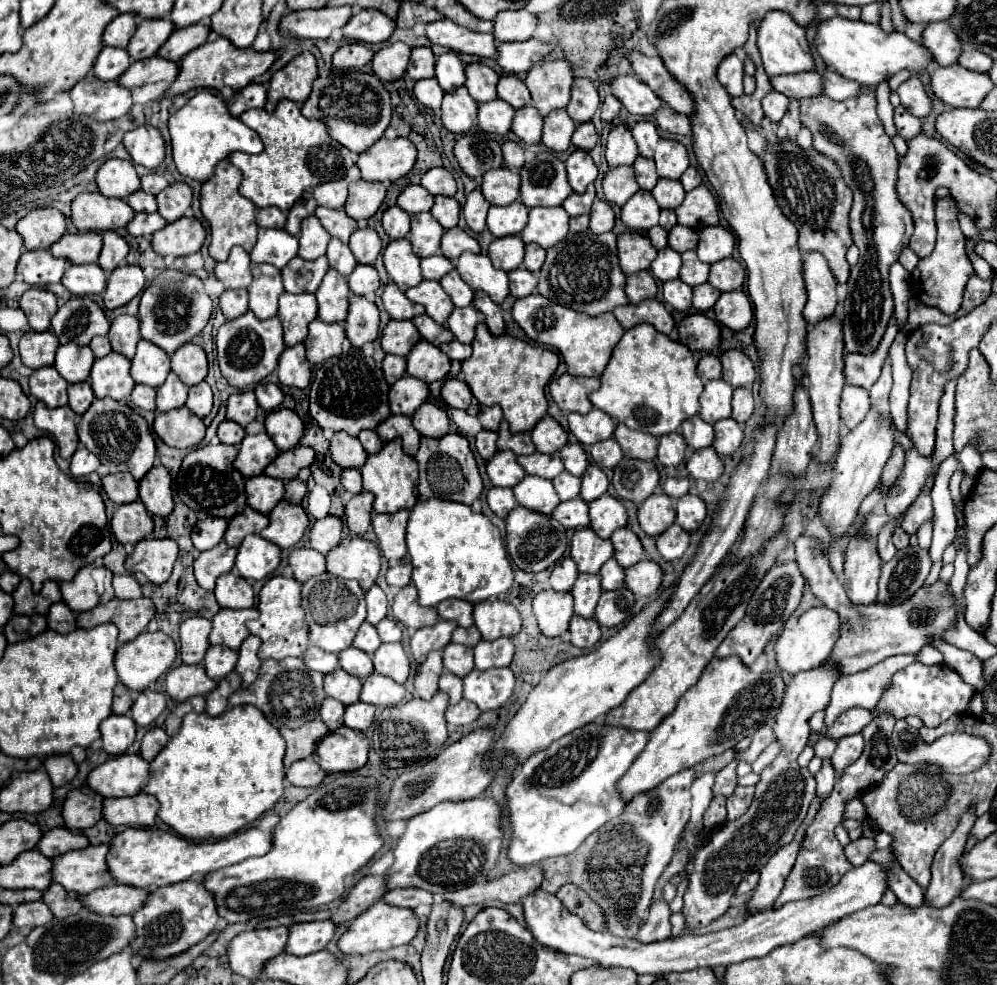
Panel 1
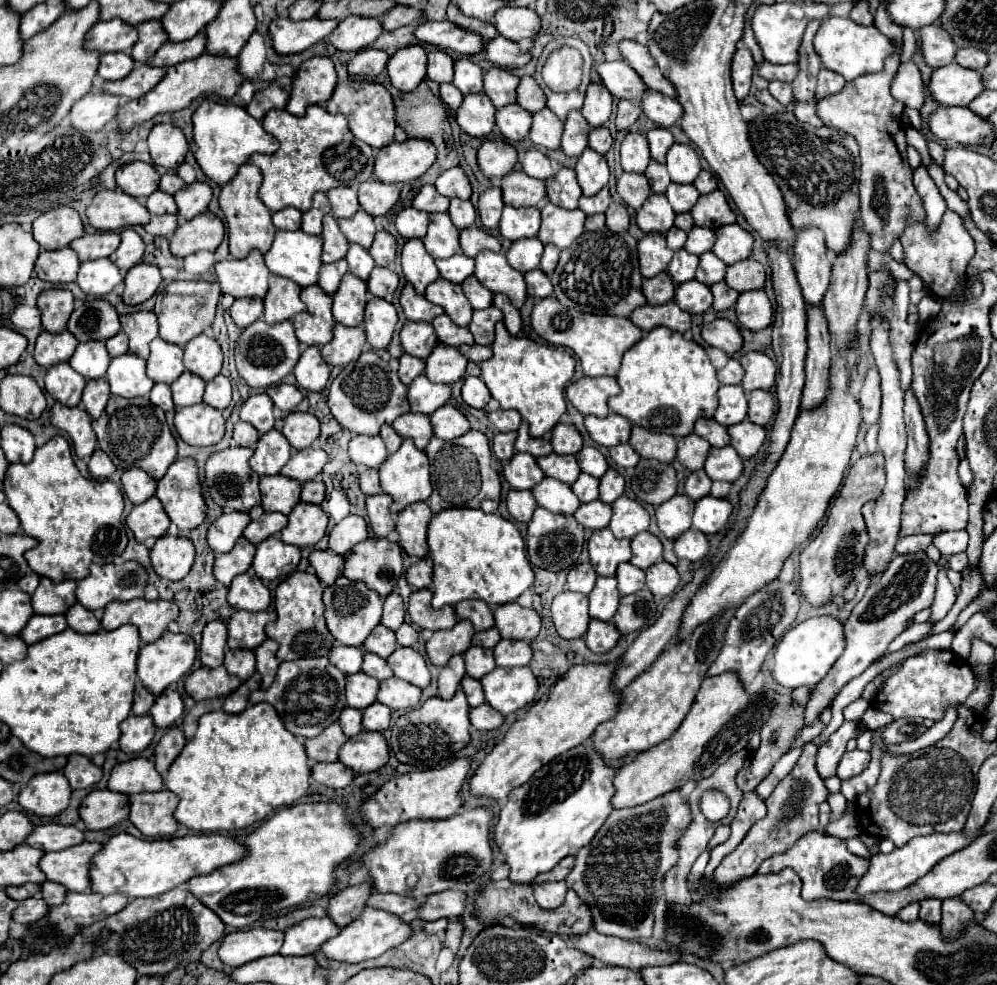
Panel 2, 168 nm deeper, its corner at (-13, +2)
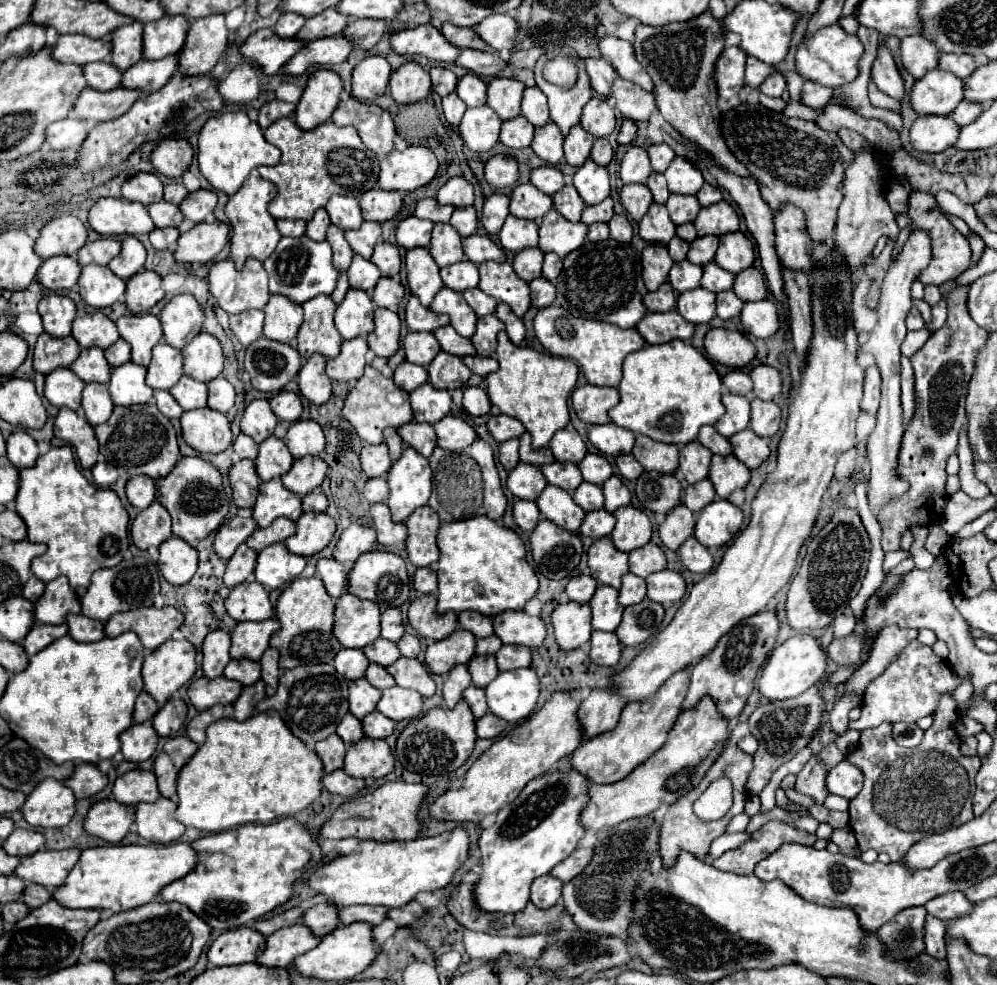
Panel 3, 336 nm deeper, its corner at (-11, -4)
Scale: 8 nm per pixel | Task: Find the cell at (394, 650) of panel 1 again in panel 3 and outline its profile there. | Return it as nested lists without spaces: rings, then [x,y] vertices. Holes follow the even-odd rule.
[[[400,657],[390,667],[386,667],[388,673],[394,677],[398,687],[416,689],[422,697],[432,697],[436,691],[432,675],[426,671],[426,667],[418,659]]]

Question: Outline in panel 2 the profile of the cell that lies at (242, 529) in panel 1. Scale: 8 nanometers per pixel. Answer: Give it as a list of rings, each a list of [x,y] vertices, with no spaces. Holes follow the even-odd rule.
[[[264,513],[260,519],[252,521],[246,531],[244,531],[244,537],[248,541],[252,541],[254,545],[262,543],[264,539],[280,533],[288,523],[288,517],[284,513]]]

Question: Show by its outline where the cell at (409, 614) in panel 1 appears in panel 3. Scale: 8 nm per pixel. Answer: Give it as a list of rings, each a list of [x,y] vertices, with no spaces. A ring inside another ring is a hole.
[[[422,595],[410,603],[408,623],[420,637],[438,641],[448,637],[456,629],[456,613],[436,613],[436,597]]]

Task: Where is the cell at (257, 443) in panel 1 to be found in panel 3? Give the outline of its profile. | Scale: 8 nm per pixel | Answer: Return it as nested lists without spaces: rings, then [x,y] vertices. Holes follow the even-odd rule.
[[[268,437],[266,441],[260,443],[260,453],[256,457],[256,473],[262,481],[270,481],[274,477],[288,473],[292,461],[294,459],[286,443],[278,437]]]

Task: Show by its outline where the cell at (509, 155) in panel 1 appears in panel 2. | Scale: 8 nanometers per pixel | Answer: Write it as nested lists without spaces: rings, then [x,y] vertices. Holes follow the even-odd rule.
[[[528,149],[524,153],[524,159],[522,159],[522,169],[526,175],[534,177],[534,179],[540,179],[540,181],[546,181],[546,179],[552,179],[554,177],[554,165],[552,161],[538,149]]]

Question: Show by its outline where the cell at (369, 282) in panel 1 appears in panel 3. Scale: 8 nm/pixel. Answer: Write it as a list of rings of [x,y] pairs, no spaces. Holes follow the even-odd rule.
[[[382,277],[376,283],[376,289],[372,293],[374,305],[386,307],[386,309],[396,309],[396,305],[402,301],[402,297],[404,297],[404,287],[400,285],[400,281],[388,279],[388,277]]]

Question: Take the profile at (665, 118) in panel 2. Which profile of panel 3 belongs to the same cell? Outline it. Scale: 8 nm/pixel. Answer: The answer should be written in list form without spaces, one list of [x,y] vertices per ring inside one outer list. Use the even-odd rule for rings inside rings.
[[[618,79],[614,83],[612,99],[620,113],[632,121],[648,121],[650,115],[656,111],[654,93],[648,93],[624,79]]]

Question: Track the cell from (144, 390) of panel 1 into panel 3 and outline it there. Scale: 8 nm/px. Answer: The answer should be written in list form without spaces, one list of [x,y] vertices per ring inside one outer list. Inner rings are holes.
[[[156,389],[156,391],[154,391],[154,399],[156,399],[158,409],[160,409],[168,419],[178,419],[178,417],[182,415],[182,407],[176,403],[176,399],[174,399],[168,391]]]

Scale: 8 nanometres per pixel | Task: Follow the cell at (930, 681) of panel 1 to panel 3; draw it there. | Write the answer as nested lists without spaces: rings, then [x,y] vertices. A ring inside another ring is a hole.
[[[912,641],[896,661],[888,665],[888,669],[876,677],[864,691],[864,703],[862,703],[862,717],[854,723],[850,723],[850,729],[866,729],[876,727],[884,721],[896,723],[916,723],[918,719],[932,715],[936,709],[936,701],[944,693],[952,693],[960,685],[960,677],[954,675],[950,665],[934,655],[934,651],[928,645],[922,645],[920,641]]]

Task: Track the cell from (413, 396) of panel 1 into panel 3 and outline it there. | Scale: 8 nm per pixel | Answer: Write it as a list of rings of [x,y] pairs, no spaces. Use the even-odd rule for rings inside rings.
[[[424,383],[410,393],[410,403],[414,411],[414,421],[432,425],[450,413],[452,399],[448,391],[440,391],[434,389],[430,383]],[[424,415],[436,415],[436,417],[424,417]]]

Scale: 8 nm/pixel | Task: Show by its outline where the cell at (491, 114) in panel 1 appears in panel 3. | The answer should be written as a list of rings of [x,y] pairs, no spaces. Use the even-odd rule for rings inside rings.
[[[518,115],[514,119],[508,119],[502,123],[502,131],[500,131],[500,141],[506,147],[512,149],[524,149],[532,143],[534,137],[534,127],[528,123],[526,117]]]

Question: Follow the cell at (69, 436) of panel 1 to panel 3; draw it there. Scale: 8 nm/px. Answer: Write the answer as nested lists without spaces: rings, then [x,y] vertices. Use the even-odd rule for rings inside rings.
[[[68,407],[60,409],[58,417],[54,419],[54,435],[76,449],[78,461],[84,469],[90,469],[96,463],[98,441],[94,429],[84,417],[78,417],[76,411],[70,411]]]

